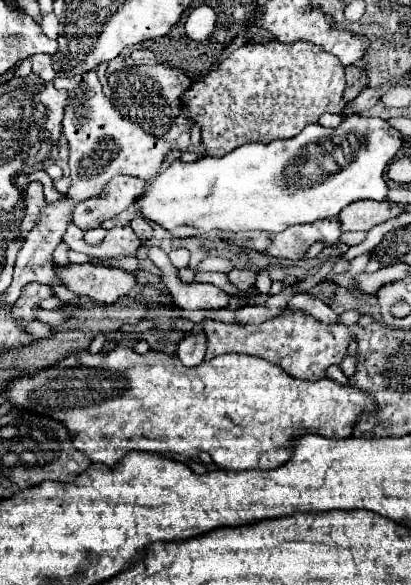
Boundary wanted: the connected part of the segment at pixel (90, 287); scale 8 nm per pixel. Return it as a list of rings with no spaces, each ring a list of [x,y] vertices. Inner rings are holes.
[[[68,263],[68,265],[56,265],[56,275],[60,277],[62,285],[76,293],[76,295],[86,295],[96,303],[116,303],[118,297],[128,295],[130,289],[136,285],[134,275],[116,269],[116,267],[106,267],[102,263]]]

